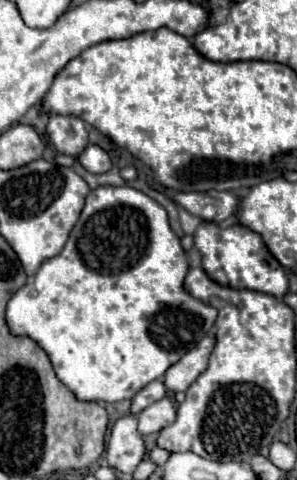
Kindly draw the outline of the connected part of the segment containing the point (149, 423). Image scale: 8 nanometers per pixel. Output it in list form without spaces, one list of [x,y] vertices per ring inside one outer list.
[[[162,398],[138,414],[138,432],[154,434],[154,432],[160,432],[162,428],[174,424],[174,420],[176,420],[176,408],[174,408],[172,400]]]

